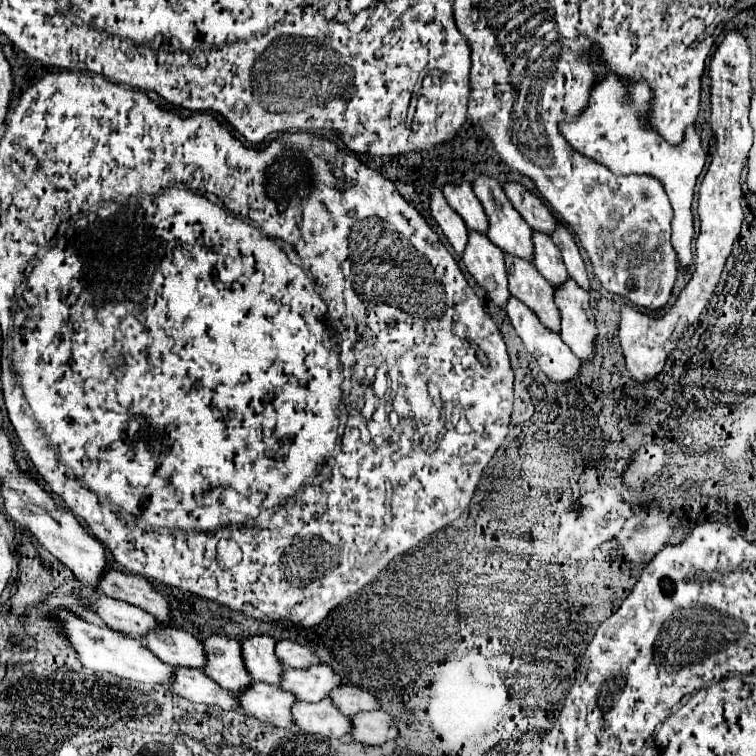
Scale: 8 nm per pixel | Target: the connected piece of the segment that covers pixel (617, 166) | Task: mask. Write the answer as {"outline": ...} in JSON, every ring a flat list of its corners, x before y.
{"outline":[[610,75,594,87,594,91,590,95,588,109,580,117,562,121,560,131,576,151,580,151,582,155,586,155,594,161,600,161,614,175,644,173,644,175,658,177,664,183,664,189,666,189,670,203,674,207,672,245,678,253,678,263,690,265,690,261,692,261,690,241,694,237,690,203,692,203,696,179,702,173,706,155,700,147,700,137,694,127,686,129,686,137,680,147,668,145,656,131,648,129,646,125,642,125,642,129,636,127,634,119,642,117,648,111,648,101,650,101,650,89,646,83,626,85,618,77]]}

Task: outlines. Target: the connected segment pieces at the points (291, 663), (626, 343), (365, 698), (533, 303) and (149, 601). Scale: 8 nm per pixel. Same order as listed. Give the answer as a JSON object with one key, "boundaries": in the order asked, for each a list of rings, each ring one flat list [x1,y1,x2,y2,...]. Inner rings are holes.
{"boundaries":[[[276,641,276,657,280,659,280,663,284,667,308,667,308,665,316,665,318,657,312,655,312,651,296,641]],[[732,29,726,33,724,41,716,47,710,59,710,125,716,135,716,147,712,153,712,163,708,173,700,185,700,203,698,203,698,217,700,217,700,235,698,235,698,261,694,273,690,275,688,283,680,291,676,303,664,311,662,315,648,315,634,309,630,303,622,305,620,309,620,345,626,357,626,367,636,381,648,381,658,375,664,367,668,353,676,347,678,339,682,337,684,329,690,327,708,305,716,283,720,281,724,263,732,251,732,243,740,235,744,211,740,205,742,191,740,191,740,173,742,163,748,157,748,149,752,145,752,127,750,127,749,109,750,95,752,95,752,53,748,45,748,37,744,31]],[[340,685,338,689,332,689,328,699,334,701,334,705,338,705,340,713,346,713,346,715,354,715,360,711,374,711,380,707,374,695,370,695,364,689,354,687,354,685]],[[506,253,506,271,510,293,524,301,546,327,560,331,560,313,554,305,554,289,550,289,550,283,538,273,538,269,534,269,534,263]],[[110,569,102,573,100,577,100,589,114,599,130,601,132,605,148,611,158,621,168,623,170,621,170,607,166,599,154,591,154,587,140,575,128,575,116,569]]]}

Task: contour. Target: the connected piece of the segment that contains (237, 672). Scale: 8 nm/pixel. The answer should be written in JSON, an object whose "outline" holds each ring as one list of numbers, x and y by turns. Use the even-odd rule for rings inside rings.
{"outline":[[210,635,202,641,206,649,206,669,202,669,222,689,240,691,252,683,244,669,240,643,224,635]]}

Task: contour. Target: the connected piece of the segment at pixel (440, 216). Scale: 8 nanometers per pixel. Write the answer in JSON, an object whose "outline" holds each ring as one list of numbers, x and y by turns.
{"outline":[[434,189,434,193,430,195,430,211,432,217,438,221,440,229,444,231,444,235,448,237,448,241,452,243,454,251,462,253,468,241,466,225,462,225,462,217,458,217,458,213,454,213,450,205,446,205,446,199,442,197,442,189]]}

